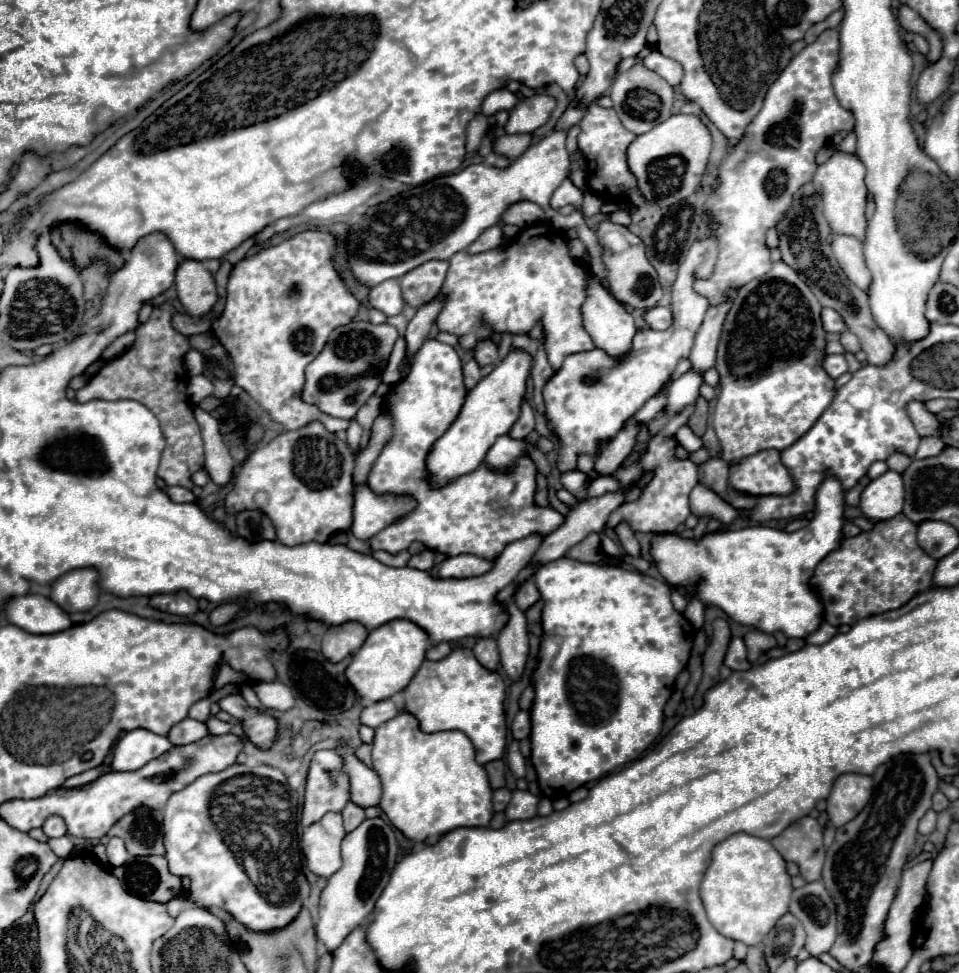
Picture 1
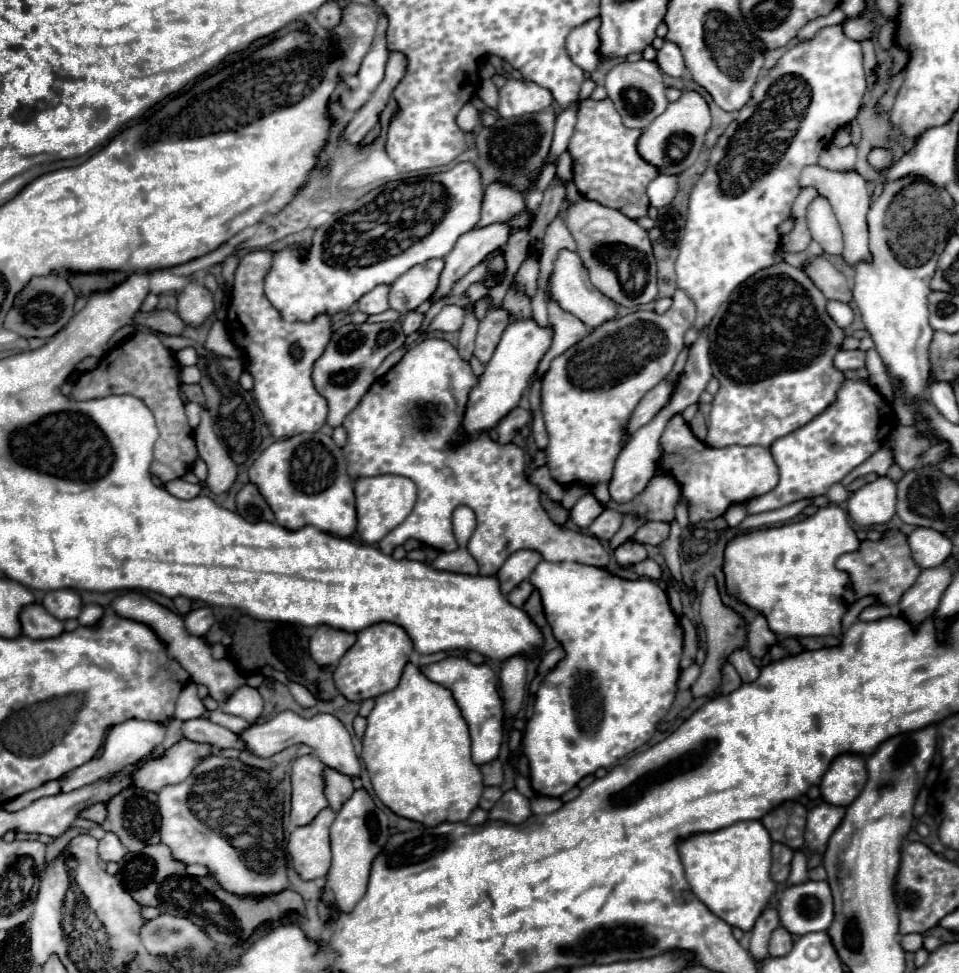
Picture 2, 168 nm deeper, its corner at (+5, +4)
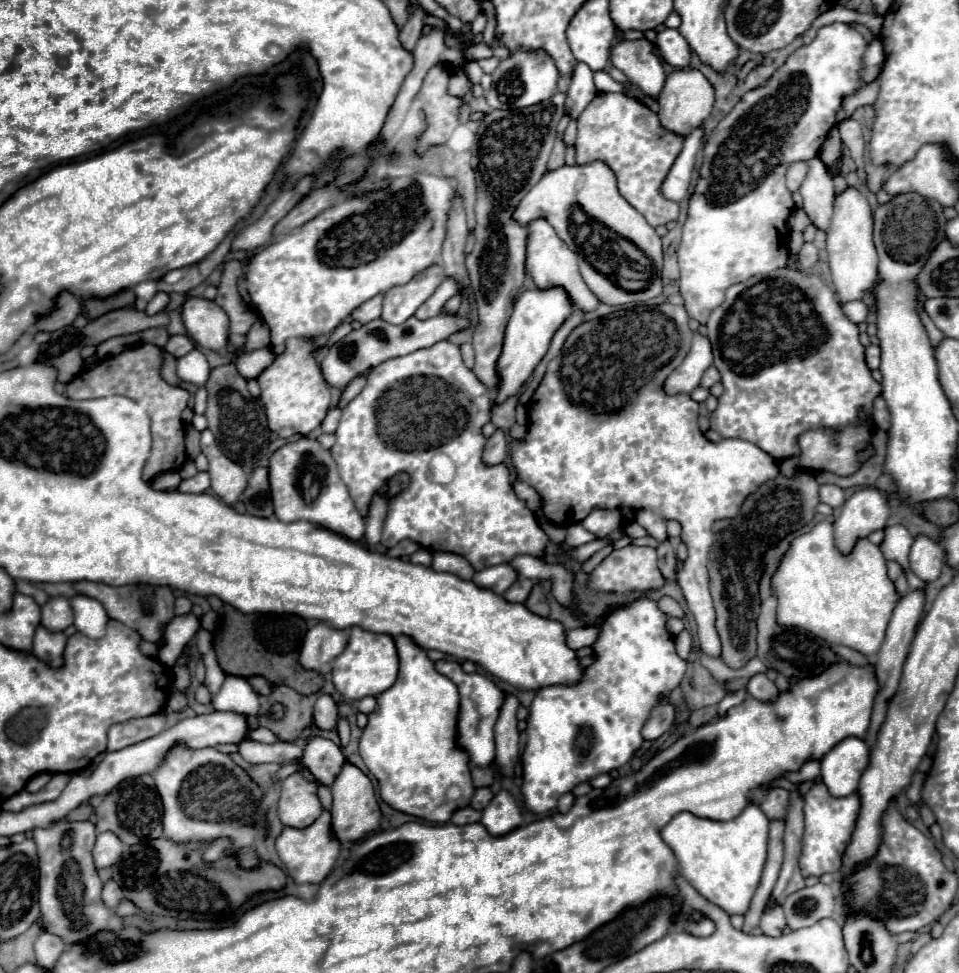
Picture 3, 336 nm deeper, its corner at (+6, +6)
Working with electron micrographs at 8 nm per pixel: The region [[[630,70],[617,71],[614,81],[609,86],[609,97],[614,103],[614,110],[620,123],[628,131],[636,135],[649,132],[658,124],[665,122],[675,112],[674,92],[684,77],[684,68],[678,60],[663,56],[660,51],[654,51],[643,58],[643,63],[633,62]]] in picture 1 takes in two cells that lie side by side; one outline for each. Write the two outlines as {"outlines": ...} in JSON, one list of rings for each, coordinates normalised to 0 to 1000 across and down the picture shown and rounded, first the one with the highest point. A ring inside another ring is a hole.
{"outlines":[[[[682,52],[670,60],[670,66],[696,82],[697,86],[707,91],[713,79],[713,70],[710,64],[702,62],[701,59],[691,58],[688,52]]],[[[661,63],[660,67],[653,74],[650,74],[651,71],[643,73],[640,83],[635,88],[634,97],[640,106],[640,113],[647,126],[655,135],[666,139],[693,125],[704,115],[701,109],[703,109],[703,95],[706,97],[706,90],[697,86],[696,82],[682,72],[674,70],[670,65]]]]}

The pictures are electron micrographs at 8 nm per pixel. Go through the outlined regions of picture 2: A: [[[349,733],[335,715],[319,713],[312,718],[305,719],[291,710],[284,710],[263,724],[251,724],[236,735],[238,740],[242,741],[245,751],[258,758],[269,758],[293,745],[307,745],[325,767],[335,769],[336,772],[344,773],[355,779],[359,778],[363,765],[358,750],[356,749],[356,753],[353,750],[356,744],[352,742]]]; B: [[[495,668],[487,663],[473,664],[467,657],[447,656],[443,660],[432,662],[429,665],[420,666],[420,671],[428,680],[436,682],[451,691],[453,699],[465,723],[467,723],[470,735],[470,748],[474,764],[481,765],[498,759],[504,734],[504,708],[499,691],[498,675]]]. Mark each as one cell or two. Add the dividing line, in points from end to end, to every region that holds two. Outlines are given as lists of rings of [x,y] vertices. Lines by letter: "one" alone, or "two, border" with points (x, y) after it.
A: one
B: one

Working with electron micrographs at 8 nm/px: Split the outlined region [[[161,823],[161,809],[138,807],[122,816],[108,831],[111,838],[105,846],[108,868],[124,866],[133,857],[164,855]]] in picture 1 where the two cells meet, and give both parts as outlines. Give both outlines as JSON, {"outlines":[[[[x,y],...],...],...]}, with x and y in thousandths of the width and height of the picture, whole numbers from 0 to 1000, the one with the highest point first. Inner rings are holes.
{"outlines":[[[[144,829],[130,837],[115,851],[113,859],[126,861],[131,875],[137,881],[155,879],[169,880],[172,877],[170,867],[170,834],[153,829]]],[[[116,860],[112,867],[109,878],[113,892],[129,890],[138,883],[137,879],[131,875],[130,867],[126,861]]]]}

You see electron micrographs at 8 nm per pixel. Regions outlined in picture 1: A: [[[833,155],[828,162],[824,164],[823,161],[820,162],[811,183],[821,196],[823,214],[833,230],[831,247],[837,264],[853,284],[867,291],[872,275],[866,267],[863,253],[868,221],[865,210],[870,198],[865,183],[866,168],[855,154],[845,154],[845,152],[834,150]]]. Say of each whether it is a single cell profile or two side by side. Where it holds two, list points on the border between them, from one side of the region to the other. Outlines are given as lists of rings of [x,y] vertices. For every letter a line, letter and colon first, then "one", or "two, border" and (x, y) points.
A: two, border (833, 233), (853, 235), (862, 242)

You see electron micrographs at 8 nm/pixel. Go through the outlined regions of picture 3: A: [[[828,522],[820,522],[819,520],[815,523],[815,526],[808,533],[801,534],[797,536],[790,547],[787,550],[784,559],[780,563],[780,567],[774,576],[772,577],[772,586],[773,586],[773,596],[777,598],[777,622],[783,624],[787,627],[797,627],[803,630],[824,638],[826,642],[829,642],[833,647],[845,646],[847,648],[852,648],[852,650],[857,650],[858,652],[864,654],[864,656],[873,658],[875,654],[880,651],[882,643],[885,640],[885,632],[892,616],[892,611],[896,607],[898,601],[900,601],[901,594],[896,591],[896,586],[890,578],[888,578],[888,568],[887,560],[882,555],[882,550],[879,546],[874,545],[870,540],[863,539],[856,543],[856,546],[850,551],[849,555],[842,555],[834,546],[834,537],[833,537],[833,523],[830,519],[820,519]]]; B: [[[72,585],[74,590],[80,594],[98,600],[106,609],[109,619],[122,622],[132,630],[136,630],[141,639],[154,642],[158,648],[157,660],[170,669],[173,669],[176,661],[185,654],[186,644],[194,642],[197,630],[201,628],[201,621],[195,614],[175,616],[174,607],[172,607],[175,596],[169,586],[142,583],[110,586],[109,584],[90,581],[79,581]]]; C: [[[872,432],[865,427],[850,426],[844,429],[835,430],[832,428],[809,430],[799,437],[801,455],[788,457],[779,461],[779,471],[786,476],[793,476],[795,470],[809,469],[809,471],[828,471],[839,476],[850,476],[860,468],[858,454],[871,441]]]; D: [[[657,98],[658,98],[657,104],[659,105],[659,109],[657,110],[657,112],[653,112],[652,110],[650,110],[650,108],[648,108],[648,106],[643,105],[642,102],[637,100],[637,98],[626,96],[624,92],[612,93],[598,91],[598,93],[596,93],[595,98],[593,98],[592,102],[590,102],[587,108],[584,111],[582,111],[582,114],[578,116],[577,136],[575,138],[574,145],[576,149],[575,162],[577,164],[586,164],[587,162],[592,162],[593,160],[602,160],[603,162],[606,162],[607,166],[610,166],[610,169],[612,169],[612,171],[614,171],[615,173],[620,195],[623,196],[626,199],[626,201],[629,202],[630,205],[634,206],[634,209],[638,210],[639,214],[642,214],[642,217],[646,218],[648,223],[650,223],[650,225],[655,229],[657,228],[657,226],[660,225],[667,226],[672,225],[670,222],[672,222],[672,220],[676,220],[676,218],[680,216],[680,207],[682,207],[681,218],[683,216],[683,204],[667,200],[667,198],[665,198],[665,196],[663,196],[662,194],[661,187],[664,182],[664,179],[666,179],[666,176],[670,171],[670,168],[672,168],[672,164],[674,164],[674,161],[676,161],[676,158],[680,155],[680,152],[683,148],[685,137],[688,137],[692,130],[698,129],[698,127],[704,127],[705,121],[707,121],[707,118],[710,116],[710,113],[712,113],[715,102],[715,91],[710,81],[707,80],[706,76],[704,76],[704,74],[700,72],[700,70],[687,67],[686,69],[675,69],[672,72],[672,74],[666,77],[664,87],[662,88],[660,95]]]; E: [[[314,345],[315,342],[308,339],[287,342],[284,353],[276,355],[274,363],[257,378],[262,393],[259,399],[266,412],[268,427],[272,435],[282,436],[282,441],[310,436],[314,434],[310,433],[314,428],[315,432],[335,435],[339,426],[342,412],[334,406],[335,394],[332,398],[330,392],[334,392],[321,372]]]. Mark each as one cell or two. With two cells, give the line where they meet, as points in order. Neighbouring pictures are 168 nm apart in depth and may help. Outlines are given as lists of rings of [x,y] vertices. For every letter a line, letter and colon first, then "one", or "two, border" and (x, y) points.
A: one
B: two, border (175, 616), (161, 630), (158, 645)
C: one
D: two, border (657, 112), (658, 120), (666, 128), (684, 137)
E: two, border (333, 405), (323, 417), (318, 426), (319, 429)

